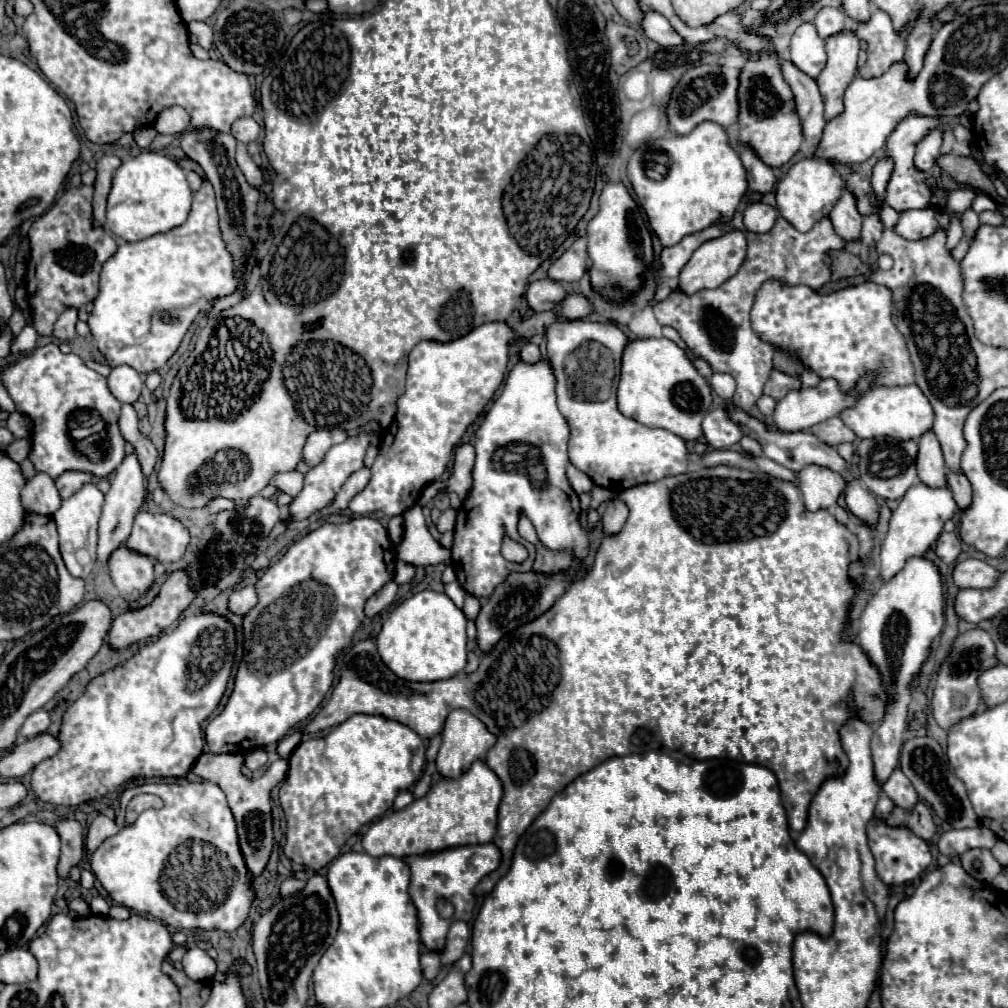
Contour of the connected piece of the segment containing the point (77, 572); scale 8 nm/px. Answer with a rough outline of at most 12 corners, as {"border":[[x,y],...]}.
{"border":[[88,483],[54,515],[72,577],[96,565],[102,491]]}

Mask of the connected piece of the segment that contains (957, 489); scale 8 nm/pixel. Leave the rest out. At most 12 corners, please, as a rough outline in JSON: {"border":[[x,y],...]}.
{"border":[[948,471],[948,487],[960,509],[972,501],[966,475]]}

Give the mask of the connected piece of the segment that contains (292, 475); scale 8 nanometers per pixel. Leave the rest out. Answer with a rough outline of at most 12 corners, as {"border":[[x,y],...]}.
{"border":[[300,471],[276,473],[270,481],[278,491],[296,497],[302,491]]}

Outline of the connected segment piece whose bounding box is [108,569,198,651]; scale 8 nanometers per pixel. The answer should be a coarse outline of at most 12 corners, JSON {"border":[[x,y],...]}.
{"border":[[188,569],[174,571],[140,609],[108,631],[118,651],[170,629],[198,597]]}

